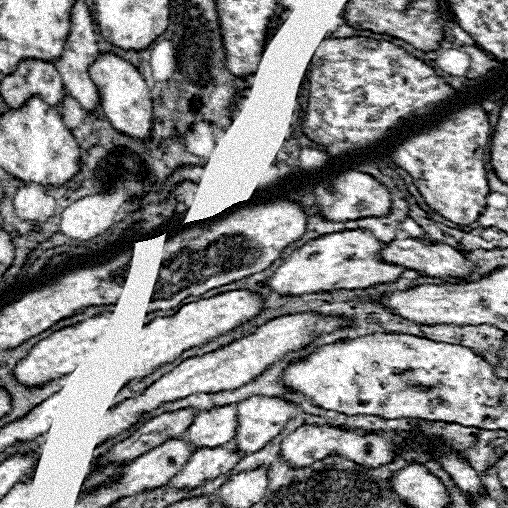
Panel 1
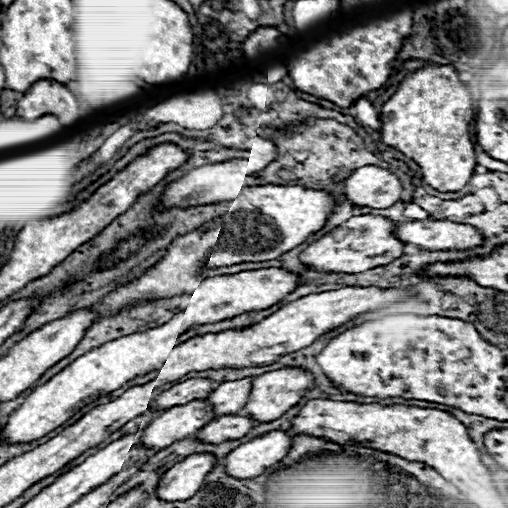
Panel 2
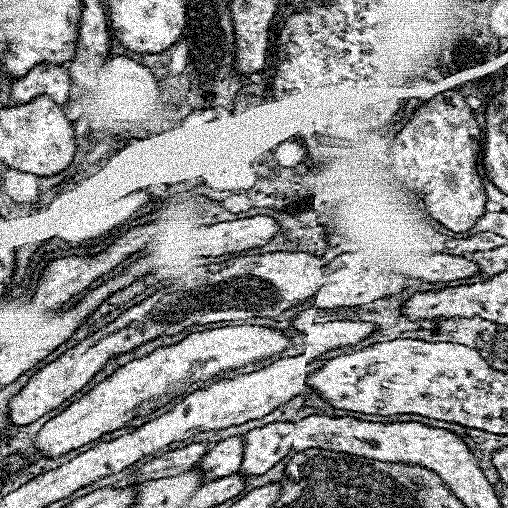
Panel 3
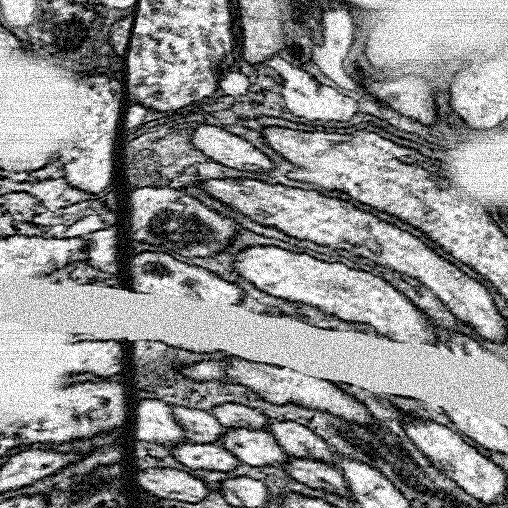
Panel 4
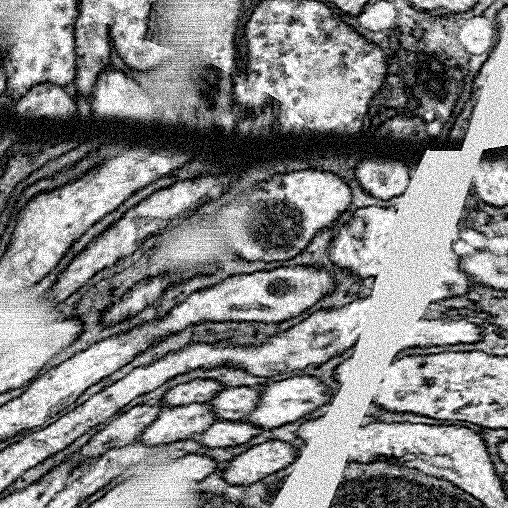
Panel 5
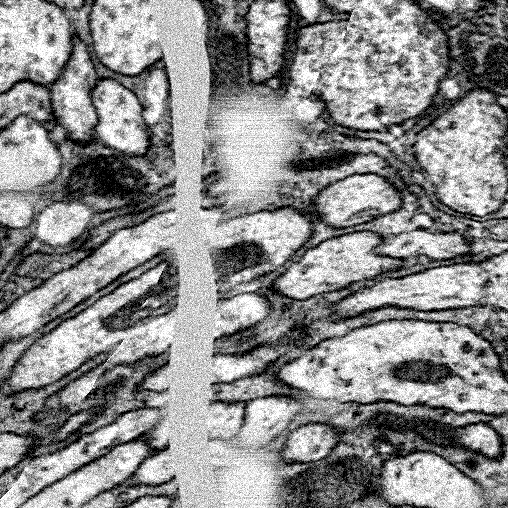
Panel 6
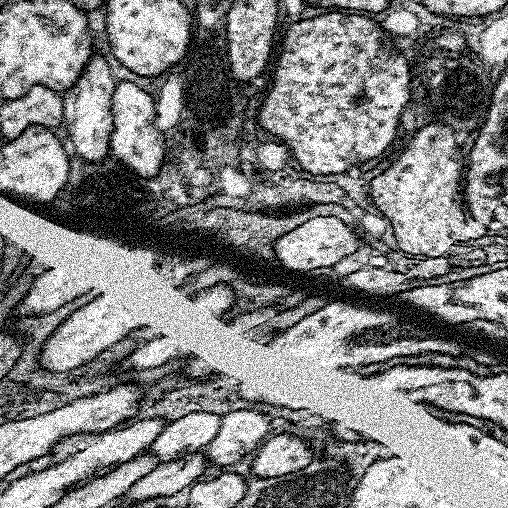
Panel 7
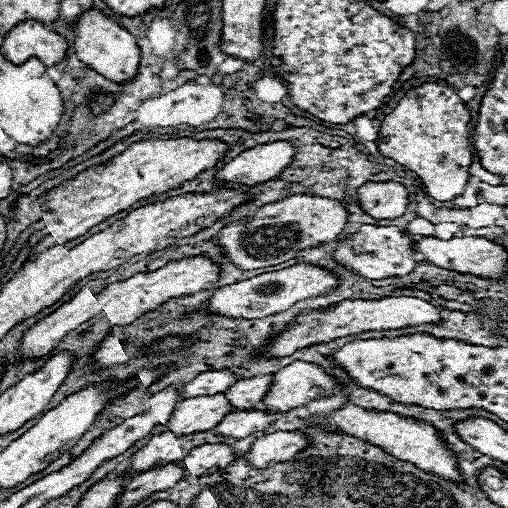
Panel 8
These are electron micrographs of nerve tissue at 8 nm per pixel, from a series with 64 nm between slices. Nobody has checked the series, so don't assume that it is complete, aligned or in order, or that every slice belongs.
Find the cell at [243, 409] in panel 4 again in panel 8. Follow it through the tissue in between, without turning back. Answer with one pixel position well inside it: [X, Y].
[211, 383]

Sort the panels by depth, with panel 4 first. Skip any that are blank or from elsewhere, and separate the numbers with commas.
4, 8, 5, 2, 3, 1, 6, 7

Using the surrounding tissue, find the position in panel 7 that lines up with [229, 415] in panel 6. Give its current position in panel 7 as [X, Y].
[212, 420]

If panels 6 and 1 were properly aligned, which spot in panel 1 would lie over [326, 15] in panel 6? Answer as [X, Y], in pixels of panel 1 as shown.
[346, 31]

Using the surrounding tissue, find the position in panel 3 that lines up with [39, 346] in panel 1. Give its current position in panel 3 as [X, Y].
[76, 407]

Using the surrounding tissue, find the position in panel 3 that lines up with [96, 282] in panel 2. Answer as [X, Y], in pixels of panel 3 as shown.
[112, 310]

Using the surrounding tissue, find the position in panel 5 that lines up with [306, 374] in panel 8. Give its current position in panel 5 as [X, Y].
[319, 385]

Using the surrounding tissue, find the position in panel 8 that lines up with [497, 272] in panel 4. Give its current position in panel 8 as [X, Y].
[8, 317]

